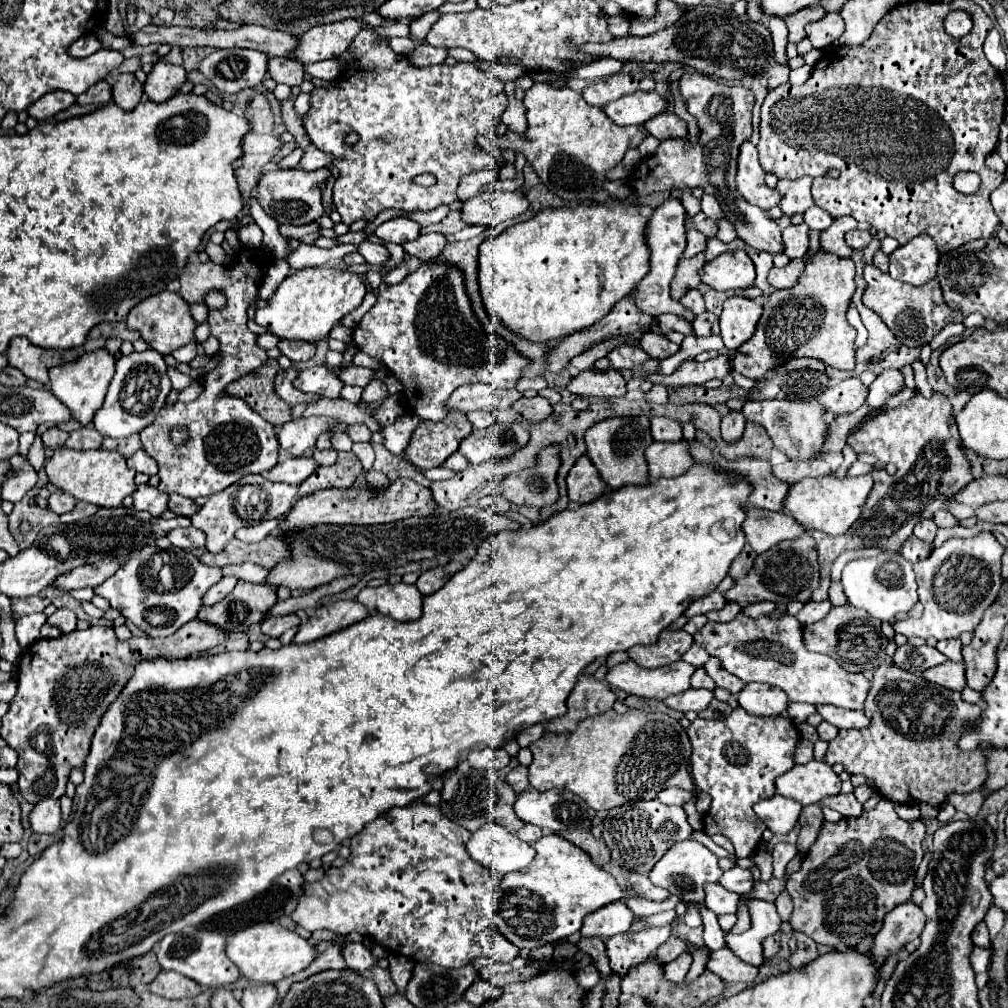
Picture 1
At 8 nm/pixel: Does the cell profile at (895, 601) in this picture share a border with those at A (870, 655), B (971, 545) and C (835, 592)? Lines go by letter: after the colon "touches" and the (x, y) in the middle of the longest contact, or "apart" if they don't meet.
A: touches (865, 610)
B: touches (916, 581)
C: touches (843, 592)

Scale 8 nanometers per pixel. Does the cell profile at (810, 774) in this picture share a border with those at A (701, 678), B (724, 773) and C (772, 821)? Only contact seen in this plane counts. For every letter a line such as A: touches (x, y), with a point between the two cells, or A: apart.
A: apart
B: touches (780, 775)
C: touches (790, 798)

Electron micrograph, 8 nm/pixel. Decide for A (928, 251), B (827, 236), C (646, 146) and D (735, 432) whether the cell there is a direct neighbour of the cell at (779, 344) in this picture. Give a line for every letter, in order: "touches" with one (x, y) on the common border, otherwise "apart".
A: apart
B: touches (834, 254)
C: apart
D: apart

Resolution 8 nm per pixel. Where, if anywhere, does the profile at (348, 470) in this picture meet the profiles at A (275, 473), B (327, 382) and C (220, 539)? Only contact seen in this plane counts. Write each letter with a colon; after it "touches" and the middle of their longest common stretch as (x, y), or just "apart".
A: touches (308, 476)
B: apart
C: touches (297, 492)

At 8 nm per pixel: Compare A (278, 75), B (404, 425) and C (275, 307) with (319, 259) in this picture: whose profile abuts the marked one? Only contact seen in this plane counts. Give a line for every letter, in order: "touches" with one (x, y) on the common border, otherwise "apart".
A: apart
B: apart
C: touches (313, 267)

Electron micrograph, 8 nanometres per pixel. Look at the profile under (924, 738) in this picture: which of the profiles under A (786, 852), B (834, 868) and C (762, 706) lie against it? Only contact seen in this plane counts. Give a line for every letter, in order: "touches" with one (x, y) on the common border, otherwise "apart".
A: apart
B: touches (888, 799)
C: apart

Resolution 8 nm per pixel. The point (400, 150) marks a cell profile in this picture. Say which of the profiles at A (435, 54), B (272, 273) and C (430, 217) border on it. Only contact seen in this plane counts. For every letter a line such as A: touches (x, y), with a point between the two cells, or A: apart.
A: touches (423, 67)
B: apart
C: touches (426, 210)

